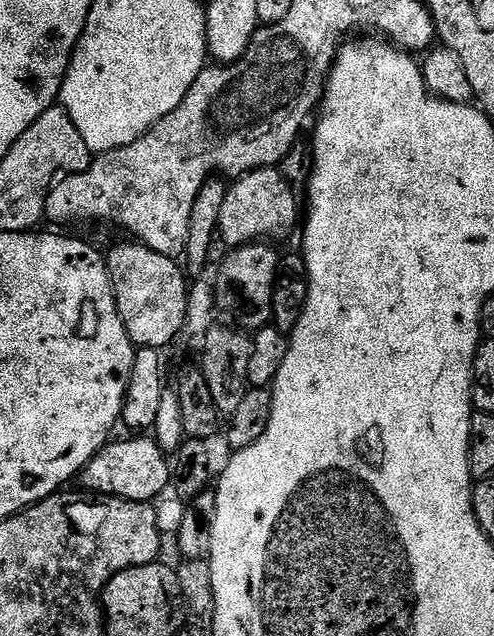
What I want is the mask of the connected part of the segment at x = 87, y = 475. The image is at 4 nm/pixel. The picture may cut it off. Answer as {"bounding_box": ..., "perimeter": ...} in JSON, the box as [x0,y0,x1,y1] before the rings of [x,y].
{"bounding_box":[79,436,171,502],"perimeter":[[[152,436],[130,437],[133,437],[130,441],[110,440],[81,470],[79,481],[91,493],[106,493],[108,497],[122,497],[128,501],[156,502],[160,493],[171,485],[170,458]]]}

